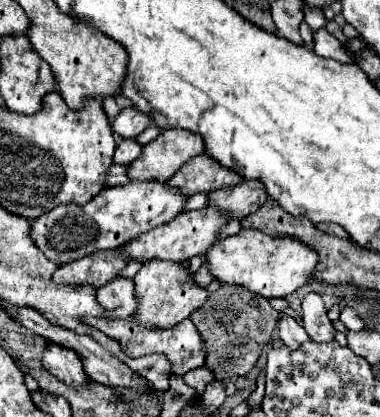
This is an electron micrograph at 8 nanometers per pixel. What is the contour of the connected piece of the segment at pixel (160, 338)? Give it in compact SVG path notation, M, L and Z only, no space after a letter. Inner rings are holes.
M132 315L128 319L106 319L106 317L84 317L84 323L100 329L108 337L120 341L130 357L140 357L148 353L164 353L172 361L172 373L174 375L186 375L188 371L200 367L204 363L204 341L200 339L200 333L196 331L194 323L190 319L184 319L178 327L170 327L168 331L144 331L144 327L136 327L132 323Z

